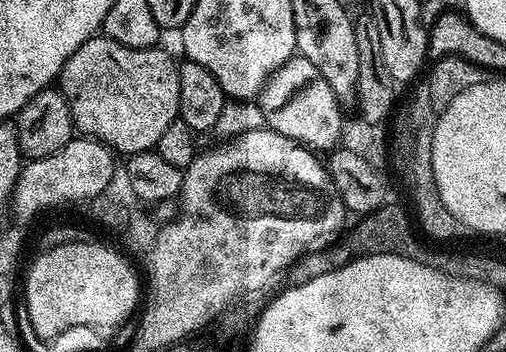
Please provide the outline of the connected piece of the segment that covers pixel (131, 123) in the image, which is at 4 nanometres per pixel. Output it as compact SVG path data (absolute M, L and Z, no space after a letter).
M97 36L86 40L74 56L66 60L60 70L58 89L68 101L72 113L72 125L85 138L103 142L117 155L131 156L143 150L151 150L158 144L158 136L171 122L177 121L180 113L178 100L178 62L166 51L156 46L150 48L126 48L118 40Z

